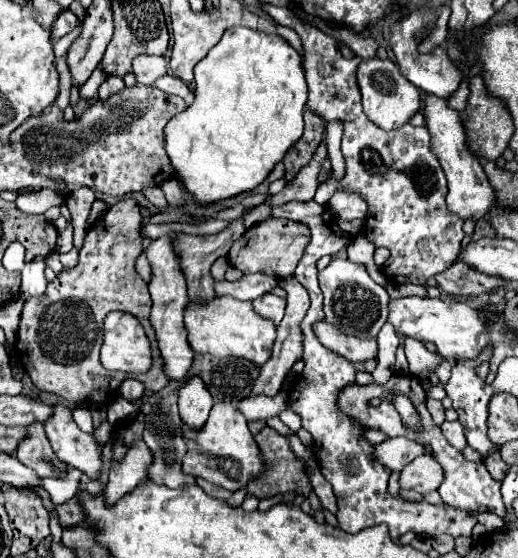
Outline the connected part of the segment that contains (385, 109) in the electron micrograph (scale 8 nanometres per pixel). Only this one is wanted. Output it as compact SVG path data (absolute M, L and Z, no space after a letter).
M371 57L363 61L357 69L357 83L361 89L361 101L365 115L381 129L391 131L409 121L413 113L419 111L419 91L415 85L411 85L397 69L397 65L391 59L379 59Z

